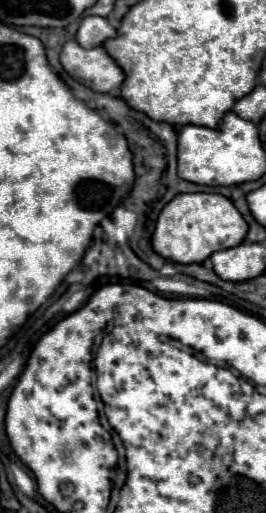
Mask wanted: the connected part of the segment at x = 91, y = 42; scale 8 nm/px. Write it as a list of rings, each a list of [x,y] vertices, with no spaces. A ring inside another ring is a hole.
[[[86,16],[80,22],[76,42],[84,48],[96,48],[102,46],[104,40],[116,38],[117,32],[110,26],[109,21],[102,16]]]

